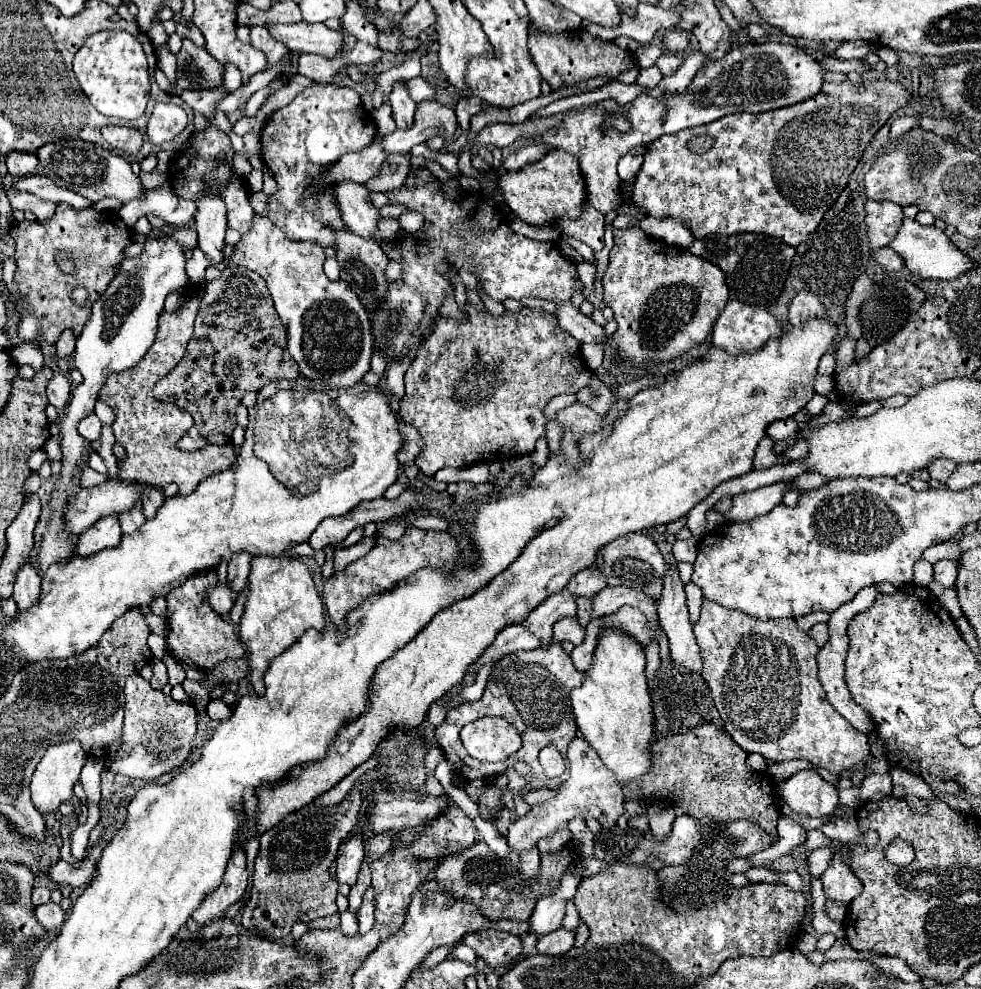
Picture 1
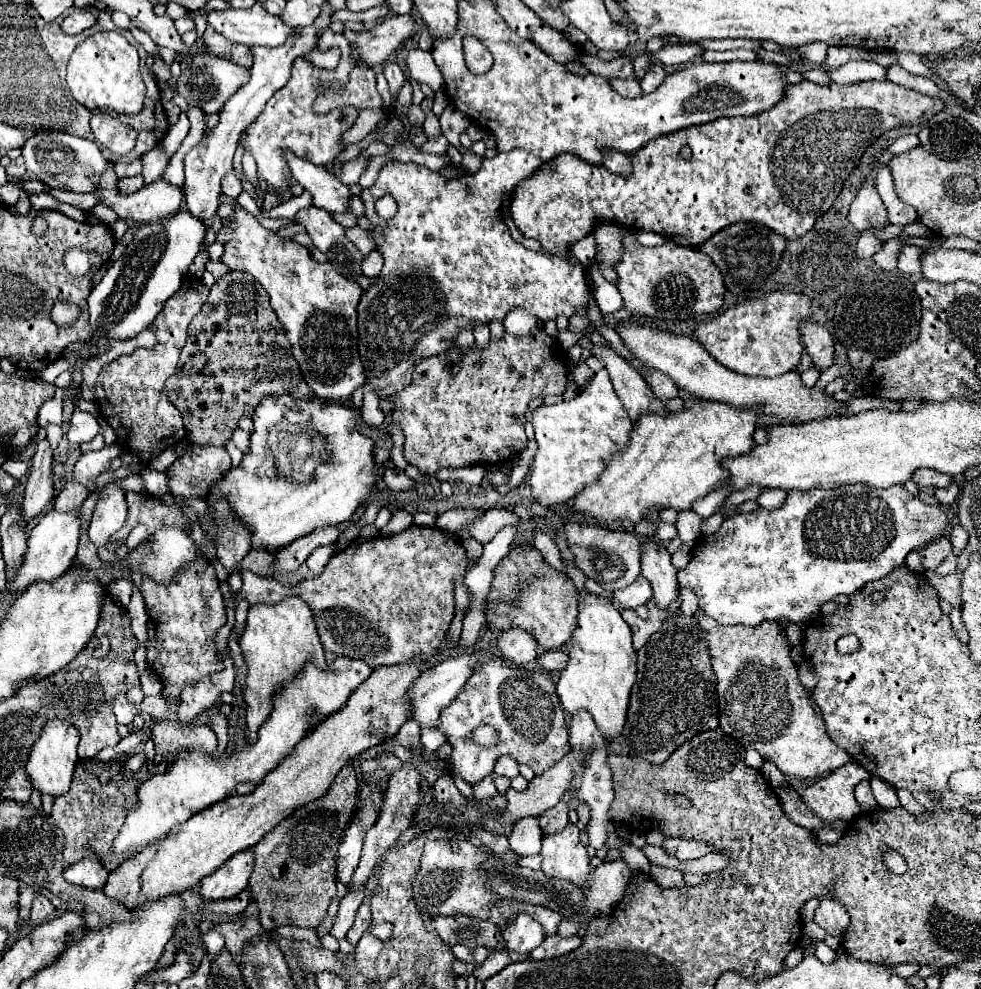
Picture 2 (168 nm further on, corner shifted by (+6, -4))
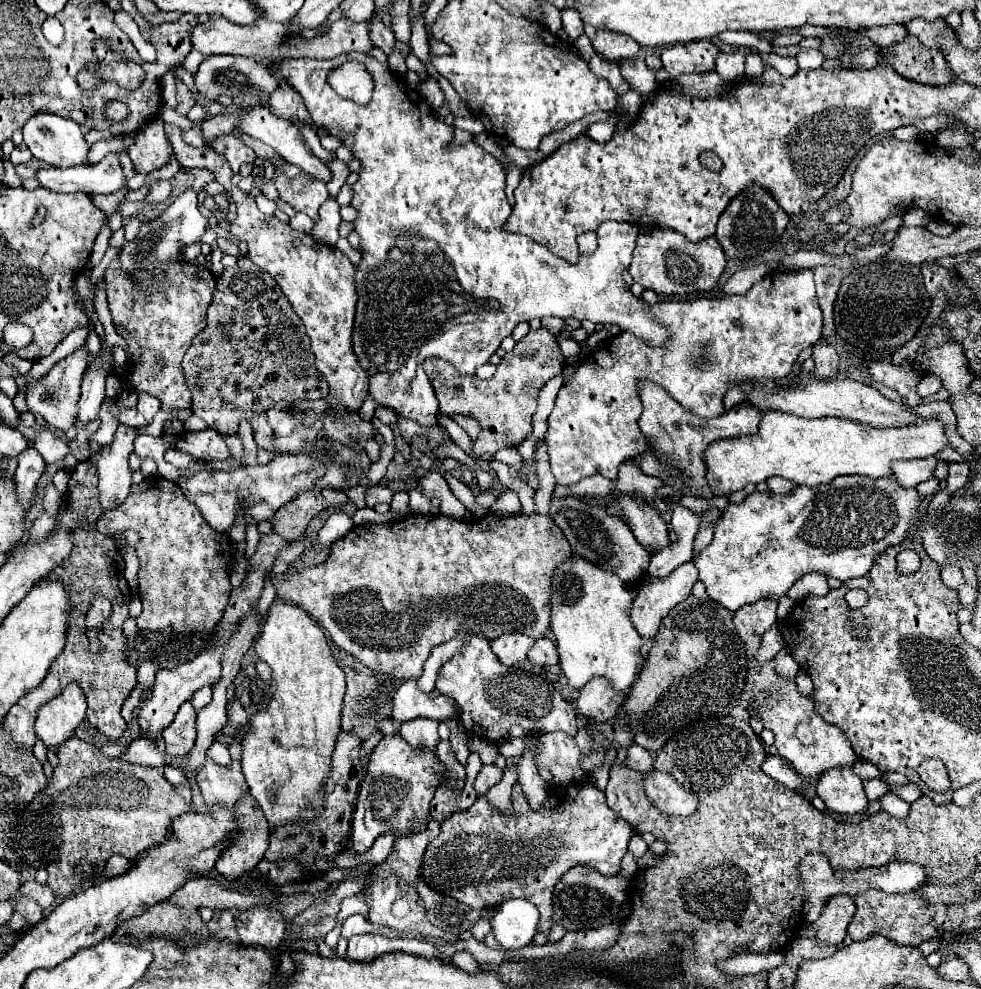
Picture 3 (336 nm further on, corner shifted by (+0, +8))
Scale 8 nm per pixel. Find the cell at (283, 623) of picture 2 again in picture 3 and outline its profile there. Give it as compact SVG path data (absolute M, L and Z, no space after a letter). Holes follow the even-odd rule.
M274 602L270 606L268 620L262 626L262 634L254 642L254 650L260 660L272 668L272 678L276 680L276 692L270 698L266 710L250 716L252 730L242 740L242 774L248 782L250 794L258 800L270 832L288 822L310 820L310 810L320 810L324 802L324 782L330 776L330 760L336 748L340 732L340 710L346 692L344 672L338 668L326 636L320 626L296 604Z

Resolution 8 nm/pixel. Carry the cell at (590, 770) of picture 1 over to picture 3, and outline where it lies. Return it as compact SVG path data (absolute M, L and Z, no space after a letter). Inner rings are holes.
M592 678L582 690L578 698L578 712L586 718L606 720L610 716L616 716L620 706L626 702L628 692L616 692L612 690L610 682L606 678Z

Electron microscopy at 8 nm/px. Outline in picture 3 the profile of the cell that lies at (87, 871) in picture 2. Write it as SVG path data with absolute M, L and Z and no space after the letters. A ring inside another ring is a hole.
M112 856L110 862L106 862L106 870L104 870L104 878L112 878L112 876L120 876L126 870L130 870L134 866L136 860L128 860L124 856Z

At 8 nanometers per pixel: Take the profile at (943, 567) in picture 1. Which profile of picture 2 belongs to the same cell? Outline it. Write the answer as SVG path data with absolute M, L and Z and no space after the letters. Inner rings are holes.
M940 538L938 542L930 542L920 550L922 556L922 566L926 570L940 566L940 562L950 554L950 542L948 538Z

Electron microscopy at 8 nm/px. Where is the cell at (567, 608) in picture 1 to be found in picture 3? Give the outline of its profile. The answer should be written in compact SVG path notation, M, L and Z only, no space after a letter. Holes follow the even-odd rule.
M504 634L492 642L492 652L506 666L516 666L526 658L526 650L534 644L532 638L524 634Z

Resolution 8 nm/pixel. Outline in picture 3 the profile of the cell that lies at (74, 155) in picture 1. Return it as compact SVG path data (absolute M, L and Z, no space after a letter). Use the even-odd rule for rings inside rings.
M38 112L34 116L30 116L30 120L24 124L22 128L24 132L24 142L28 146L28 150L42 162L56 166L56 168L68 168L68 166L80 166L86 164L86 154L88 154L88 144L82 136L80 124L76 124L70 118L62 118L62 116L54 116L48 112Z

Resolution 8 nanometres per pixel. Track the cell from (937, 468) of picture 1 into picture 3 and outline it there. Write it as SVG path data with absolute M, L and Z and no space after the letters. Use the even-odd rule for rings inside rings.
M922 458L922 460L902 460L892 462L892 476L904 488L914 488L920 482L928 480L936 468L936 458Z

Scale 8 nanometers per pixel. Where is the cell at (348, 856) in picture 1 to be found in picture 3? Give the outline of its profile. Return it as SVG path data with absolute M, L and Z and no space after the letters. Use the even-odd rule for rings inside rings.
M400 734L384 736L370 754L366 778L358 790L352 818L354 850L366 852L386 830L392 830L400 836L424 832L430 822L430 800L436 792L436 786L444 782L448 782L444 776L444 764L436 758L434 750L412 748Z

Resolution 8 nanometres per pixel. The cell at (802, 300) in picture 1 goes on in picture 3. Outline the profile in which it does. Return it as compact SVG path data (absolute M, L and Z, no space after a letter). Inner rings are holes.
M822 342L822 344L814 346L812 358L814 358L815 367L812 372L807 374L808 376L829 379L838 374L838 354L836 354L836 348L832 344Z

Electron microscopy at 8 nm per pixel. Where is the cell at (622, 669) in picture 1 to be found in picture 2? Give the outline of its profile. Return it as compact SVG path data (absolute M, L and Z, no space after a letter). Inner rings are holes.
M588 594L578 600L578 624L572 636L574 638L562 646L562 650L570 654L570 660L556 684L556 692L566 712L590 712L604 740L612 742L624 730L630 690L636 680L636 650L630 628L608 598Z

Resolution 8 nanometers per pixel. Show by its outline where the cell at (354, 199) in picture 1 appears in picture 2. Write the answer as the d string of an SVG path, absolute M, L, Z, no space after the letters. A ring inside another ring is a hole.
M286 154L288 166L292 170L292 176L298 180L302 188L306 188L312 198L314 206L326 210L328 214L350 214L350 188L342 184L336 178L330 178L328 170L322 166L316 166L308 160L296 158L294 154Z

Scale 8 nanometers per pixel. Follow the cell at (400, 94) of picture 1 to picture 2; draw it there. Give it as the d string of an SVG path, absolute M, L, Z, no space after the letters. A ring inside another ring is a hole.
M388 62L388 64L384 66L384 76L386 76L386 80L388 80L392 98L396 100L398 90L400 90L400 88L404 86L404 82L406 82L406 76L404 76L404 72L400 70L400 66L398 66L396 62Z

